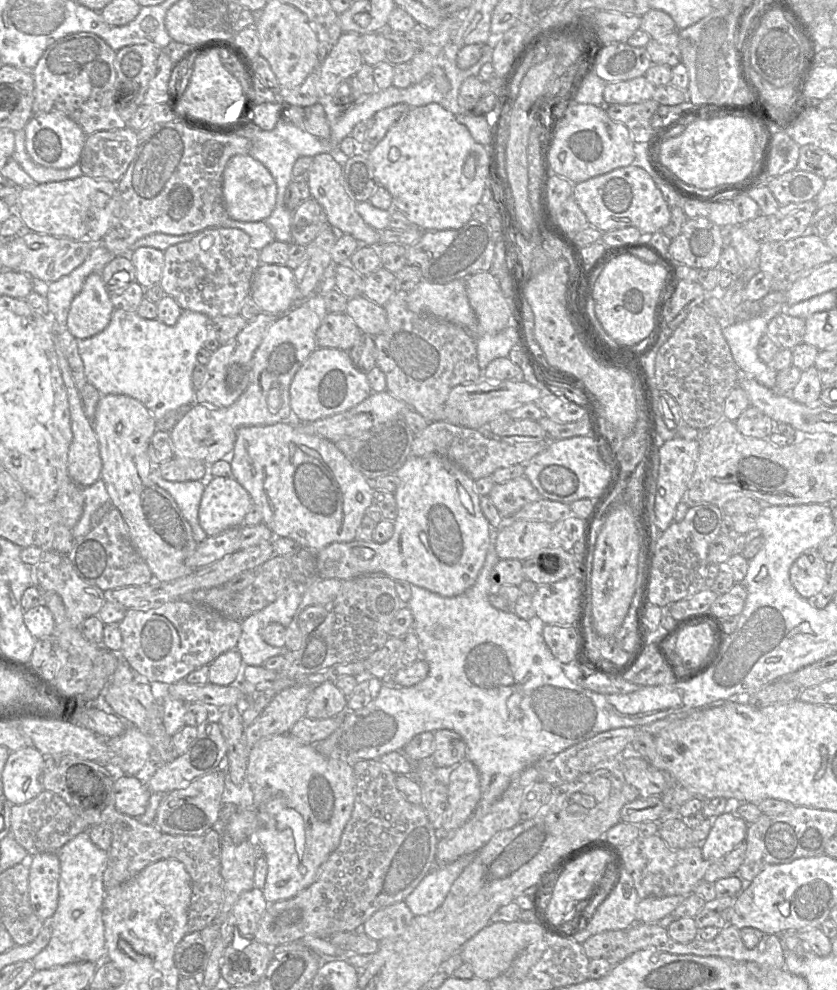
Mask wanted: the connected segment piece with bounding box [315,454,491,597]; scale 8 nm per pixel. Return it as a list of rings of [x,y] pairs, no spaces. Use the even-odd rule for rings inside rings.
[[[436,454],[409,456],[395,475],[399,484],[394,492],[398,514],[393,521],[393,536],[384,543],[355,539],[324,547],[315,553],[320,578],[344,581],[363,575],[386,575],[393,580],[406,581],[443,597],[462,594],[476,581],[491,541],[491,526],[481,510],[480,496],[474,489],[475,480],[463,469]]]

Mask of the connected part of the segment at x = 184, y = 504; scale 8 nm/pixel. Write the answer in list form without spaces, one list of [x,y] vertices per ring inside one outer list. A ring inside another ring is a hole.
[[[155,465],[151,470],[151,480],[173,497],[190,524],[195,540],[200,543],[206,539],[208,536],[200,526],[198,519],[199,506],[206,480],[168,481],[162,478]]]

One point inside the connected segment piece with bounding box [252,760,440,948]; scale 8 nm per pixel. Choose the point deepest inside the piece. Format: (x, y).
(388, 846)

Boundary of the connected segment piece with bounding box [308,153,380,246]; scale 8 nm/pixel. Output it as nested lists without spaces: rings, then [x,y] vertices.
[[[321,153],[313,157],[309,170],[308,184],[310,194],[324,209],[328,224],[339,234],[353,236],[361,245],[377,246],[380,244],[380,232],[374,230],[356,211],[356,201],[346,190],[343,167],[330,153]]]

